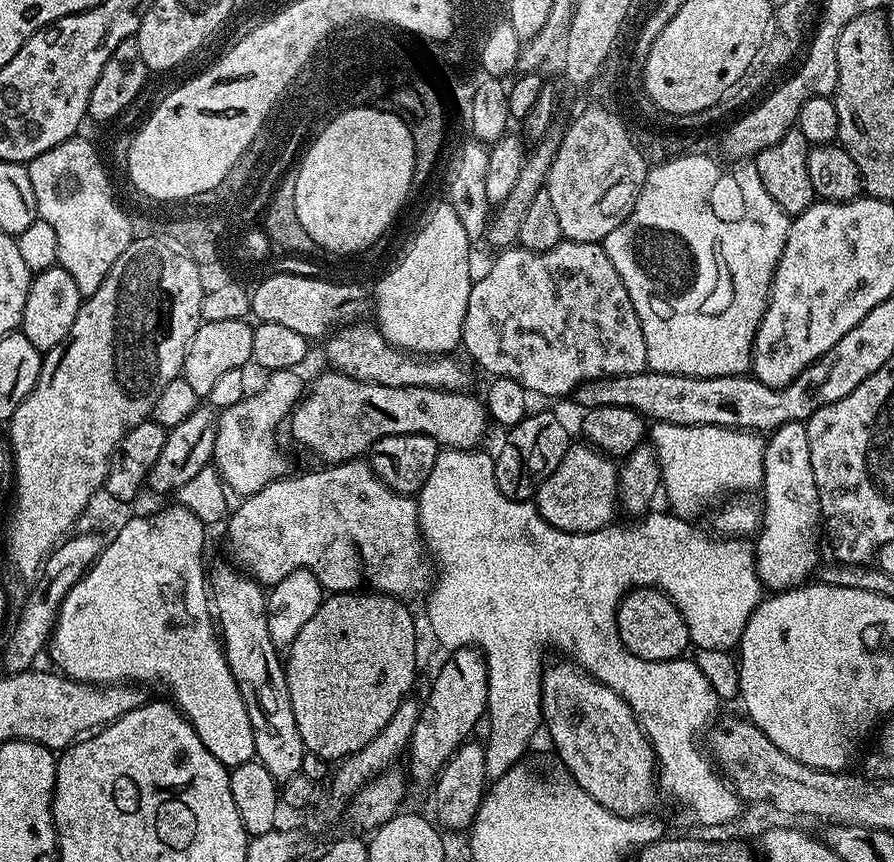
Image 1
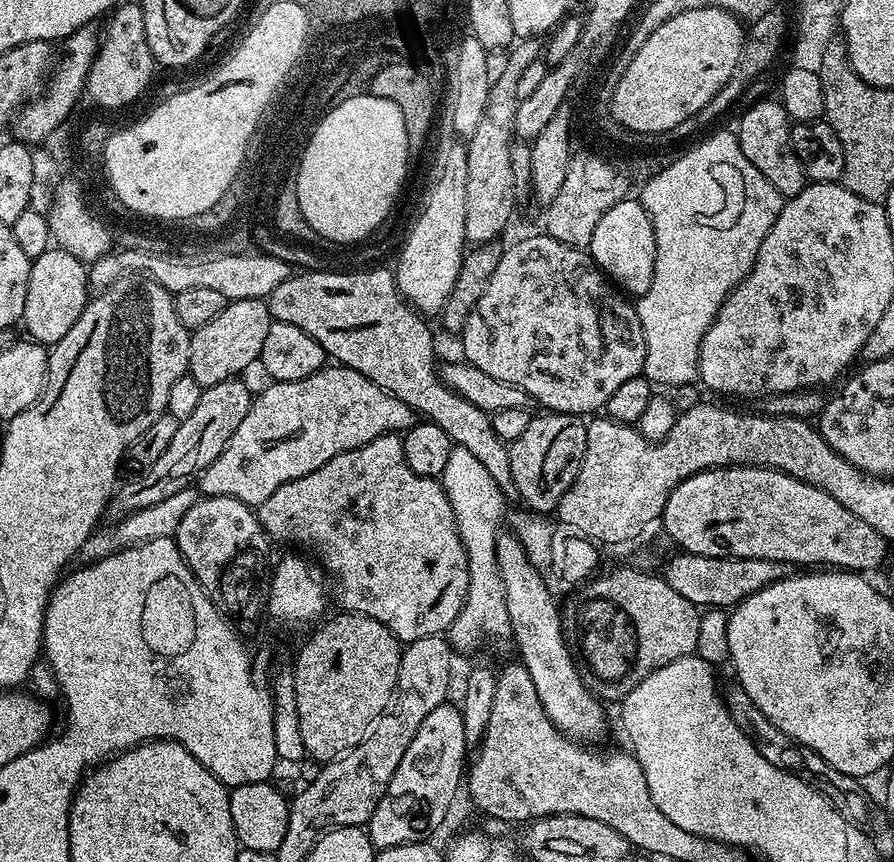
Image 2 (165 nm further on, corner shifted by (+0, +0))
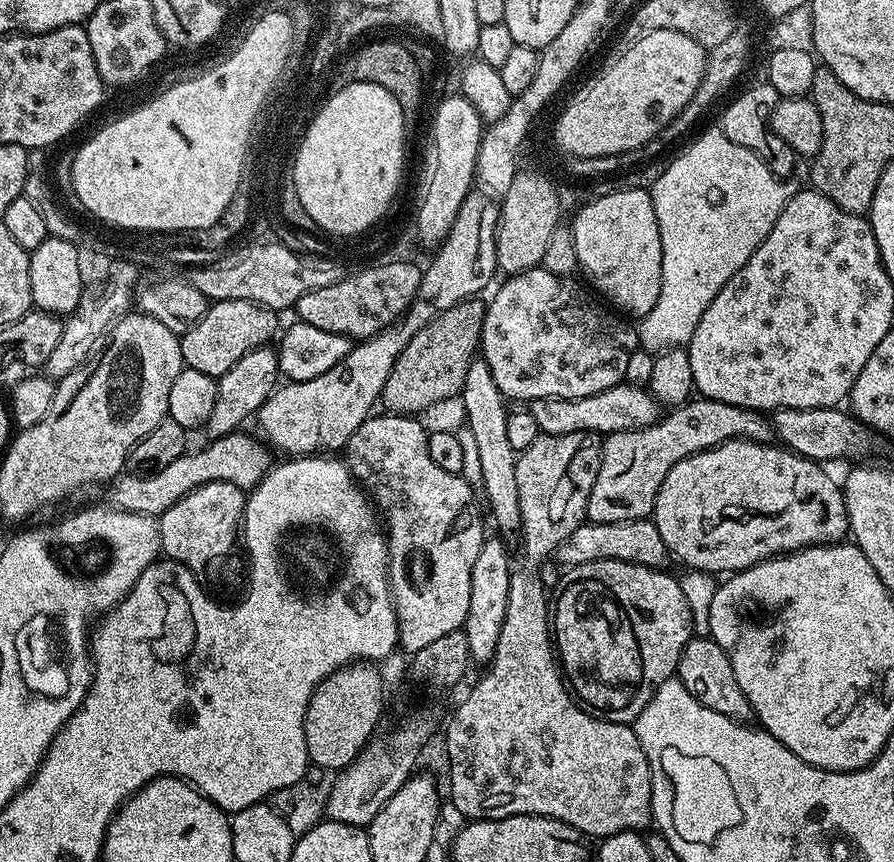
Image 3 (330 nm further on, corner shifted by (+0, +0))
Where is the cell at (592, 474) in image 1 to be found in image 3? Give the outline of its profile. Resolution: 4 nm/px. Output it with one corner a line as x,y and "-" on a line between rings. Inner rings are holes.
692,398
669,412
672,412
669,416
661,415
655,424
645,428
609,432
603,437
598,478
594,478
594,490
590,490
588,499
589,521
625,523
651,517
656,510
658,490
678,462
727,440
752,440
756,444
770,444
774,440
771,419
754,408

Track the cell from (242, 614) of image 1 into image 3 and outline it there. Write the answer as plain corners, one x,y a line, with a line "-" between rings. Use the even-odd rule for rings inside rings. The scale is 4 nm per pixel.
210,482
206,486
198,486
186,498
178,498
170,510
166,510
158,518
160,521
160,550
169,560
175,560
177,564
188,568
189,573
200,574
196,572
209,572
212,576
221,576
228,580
232,576
231,568
236,568
242,564
236,556
236,532
241,531
244,518
244,509
246,507
245,489
234,486
230,482

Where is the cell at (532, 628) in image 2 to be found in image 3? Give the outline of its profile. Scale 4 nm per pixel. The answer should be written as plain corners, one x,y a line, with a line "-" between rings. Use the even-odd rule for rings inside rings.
482,358
473,360
467,370
466,382
460,395
466,412
467,431
474,435
478,447
479,468
482,470
483,495
486,494
493,518
504,532
517,533
521,526
521,507
518,503
518,478
516,458
510,441
507,440
506,418
508,404
498,390
487,363

